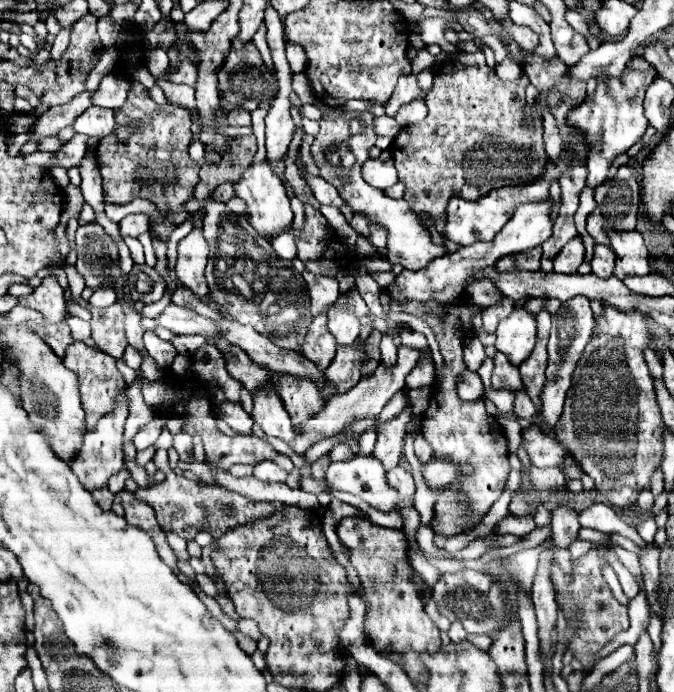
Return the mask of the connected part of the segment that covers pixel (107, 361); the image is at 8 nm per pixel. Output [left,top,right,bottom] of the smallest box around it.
[64,342,124,430]

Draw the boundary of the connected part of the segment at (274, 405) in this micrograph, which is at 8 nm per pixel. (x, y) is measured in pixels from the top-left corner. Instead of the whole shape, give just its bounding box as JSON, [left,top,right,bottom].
[252,390,294,442]

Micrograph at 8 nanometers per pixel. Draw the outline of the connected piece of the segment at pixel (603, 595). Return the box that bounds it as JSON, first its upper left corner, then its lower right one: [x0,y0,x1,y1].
[552,548,629,666]

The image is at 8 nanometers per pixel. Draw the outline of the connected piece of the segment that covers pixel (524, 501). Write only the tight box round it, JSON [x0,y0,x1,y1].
[510,492,530,516]

